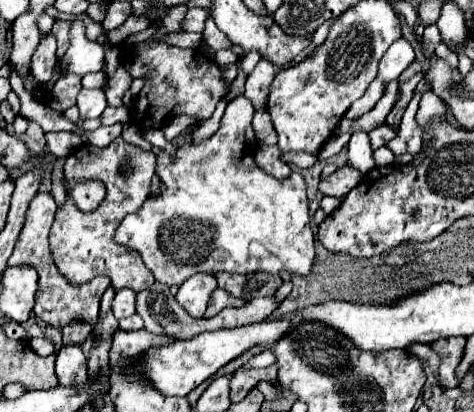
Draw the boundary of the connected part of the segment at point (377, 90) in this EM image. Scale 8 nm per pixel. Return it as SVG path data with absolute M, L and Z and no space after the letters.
M401 37L397 39L397 43L393 43L387 53L383 55L381 63L379 63L379 71L377 77L373 79L373 83L369 85L369 89L365 91L365 95L361 99L357 99L357 103L353 103L353 107L349 107L349 111L345 113L347 119L359 119L363 113L371 111L375 107L375 103L383 97L385 87L399 79L399 75L409 67L409 63L415 59L415 49L413 45Z

